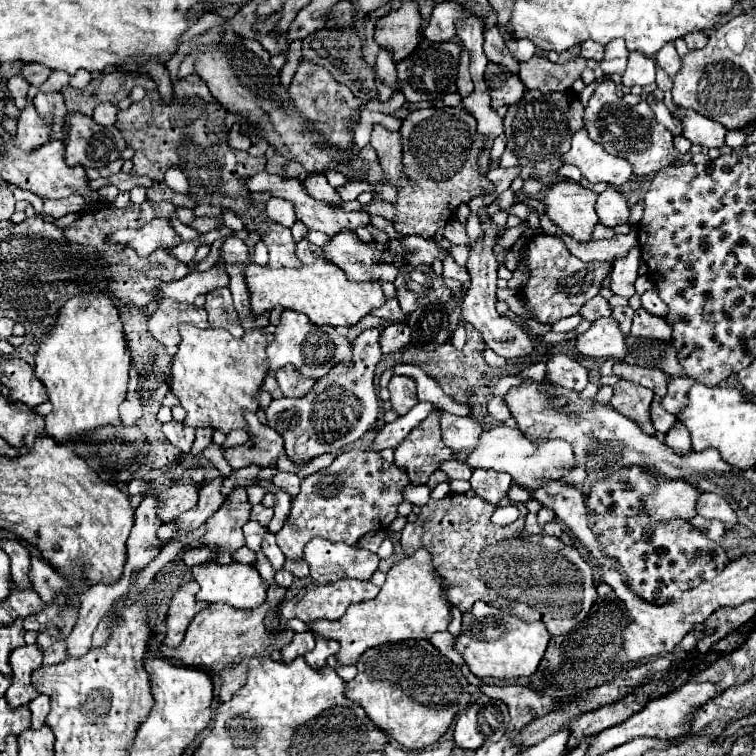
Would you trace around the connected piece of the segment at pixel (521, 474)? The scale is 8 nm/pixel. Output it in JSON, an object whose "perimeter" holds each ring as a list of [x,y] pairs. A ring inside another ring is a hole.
{"perimeter":[[[499,425],[491,431],[481,433],[479,445],[467,455],[465,463],[471,465],[471,469],[495,469],[509,473],[513,477],[513,483],[525,489],[533,489],[541,485],[541,481],[557,481],[563,475],[563,471],[575,467],[573,449],[565,441],[555,439],[555,441],[533,443],[519,429],[507,425]]]}

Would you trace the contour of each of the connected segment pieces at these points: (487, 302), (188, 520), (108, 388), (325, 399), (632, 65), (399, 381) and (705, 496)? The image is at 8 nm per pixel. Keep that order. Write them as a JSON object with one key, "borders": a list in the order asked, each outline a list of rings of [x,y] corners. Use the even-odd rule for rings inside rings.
{"borders":[[[[481,211],[479,215],[481,223],[483,223],[483,239],[479,243],[473,245],[471,249],[471,255],[469,255],[469,263],[467,263],[467,269],[469,269],[469,275],[471,275],[471,281],[469,281],[469,289],[463,297],[463,303],[461,303],[461,319],[465,319],[467,323],[471,323],[475,329],[481,331],[485,343],[497,353],[497,355],[503,355],[505,359],[515,359],[515,357],[525,357],[529,355],[533,349],[535,349],[535,343],[533,343],[533,337],[529,333],[525,333],[521,329],[519,323],[515,323],[513,319],[505,317],[505,315],[499,315],[495,311],[495,291],[497,291],[497,259],[493,255],[493,245],[495,245],[495,239],[499,237],[499,227],[491,223],[489,217],[485,217],[485,211]]],[[[211,479],[211,481],[203,481],[203,485],[199,487],[199,503],[193,511],[181,513],[175,521],[183,527],[183,529],[197,529],[199,525],[203,525],[225,501],[223,493],[221,493],[221,483],[223,479]]],[[[77,295],[61,307],[59,319],[51,333],[41,341],[39,353],[35,355],[35,375],[47,387],[49,403],[53,405],[51,413],[45,415],[45,433],[57,443],[75,439],[89,429],[99,429],[107,425],[121,425],[119,405],[127,395],[131,357],[127,351],[127,341],[123,333],[117,307],[105,295]]],[[[373,327],[363,331],[353,341],[353,351],[355,365],[351,371],[345,371],[345,365],[339,363],[331,369],[331,373],[321,377],[305,397],[273,399],[265,409],[267,425],[285,437],[285,451],[291,461],[305,463],[317,455],[339,451],[363,437],[363,433],[375,425],[379,415],[379,399],[373,387],[373,371],[383,355],[379,345],[379,329]]],[[[629,53],[629,63],[623,73],[623,85],[633,87],[633,85],[651,85],[655,83],[655,61],[643,53]]],[[[393,375],[389,381],[390,402],[398,416],[405,415],[419,401],[417,399],[416,383],[411,377]]],[[[701,493],[699,495],[697,513],[703,515],[705,519],[717,519],[717,521],[723,521],[727,525],[737,523],[737,515],[731,509],[731,505],[723,497],[719,497],[715,493]]]]}

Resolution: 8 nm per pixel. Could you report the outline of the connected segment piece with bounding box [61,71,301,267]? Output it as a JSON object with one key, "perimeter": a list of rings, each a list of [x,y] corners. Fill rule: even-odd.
{"perimeter":[[[113,71],[113,73],[105,73],[97,87],[95,87],[95,81],[91,81],[85,89],[75,91],[73,87],[67,87],[61,93],[65,95],[65,105],[69,111],[81,111],[91,115],[95,105],[103,101],[111,101],[113,105],[117,105],[119,101],[129,97],[131,89],[139,81],[141,81],[141,87],[145,87],[147,95],[139,103],[131,103],[129,109],[125,111],[119,109],[117,127],[123,133],[123,139],[127,141],[127,145],[135,149],[131,175],[147,175],[153,181],[153,185],[147,189],[147,199],[171,201],[177,207],[191,207],[191,209],[197,205],[217,205],[221,209],[233,211],[245,223],[247,231],[255,231],[261,235],[261,241],[269,249],[271,267],[299,267],[301,261],[295,257],[295,241],[291,237],[291,231],[279,223],[273,223],[273,221],[269,223],[265,209],[261,209],[263,205],[247,203],[247,197],[245,197],[249,193],[249,189],[245,187],[245,177],[265,169],[265,163],[267,163],[265,155],[255,159],[247,151],[237,151],[231,145],[225,145],[229,137],[229,131],[225,127],[227,109],[219,105],[219,101],[209,93],[207,85],[199,77],[189,75],[185,79],[173,81],[171,103],[161,99],[157,83],[145,73],[139,75],[139,73]],[[171,167],[179,167],[185,173],[185,177],[189,179],[189,191],[191,195],[195,195],[195,199],[175,193],[165,185],[163,175]]]}

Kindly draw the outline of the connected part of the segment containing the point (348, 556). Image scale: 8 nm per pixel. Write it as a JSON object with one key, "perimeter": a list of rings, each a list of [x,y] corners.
{"perimeter":[[[319,537],[307,543],[303,559],[307,559],[311,577],[317,583],[333,583],[343,577],[367,581],[379,565],[379,557],[373,551],[349,547],[347,543],[333,543]]]}

